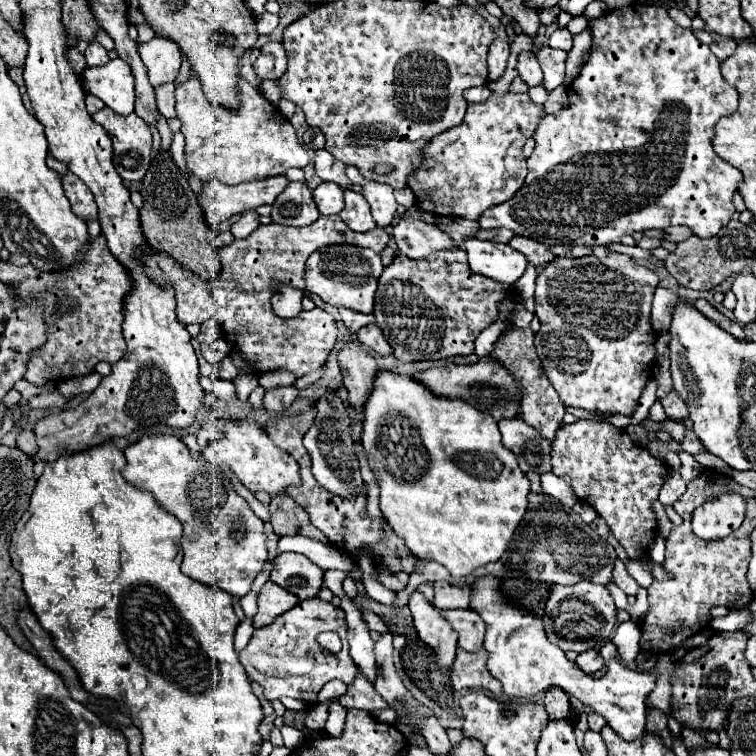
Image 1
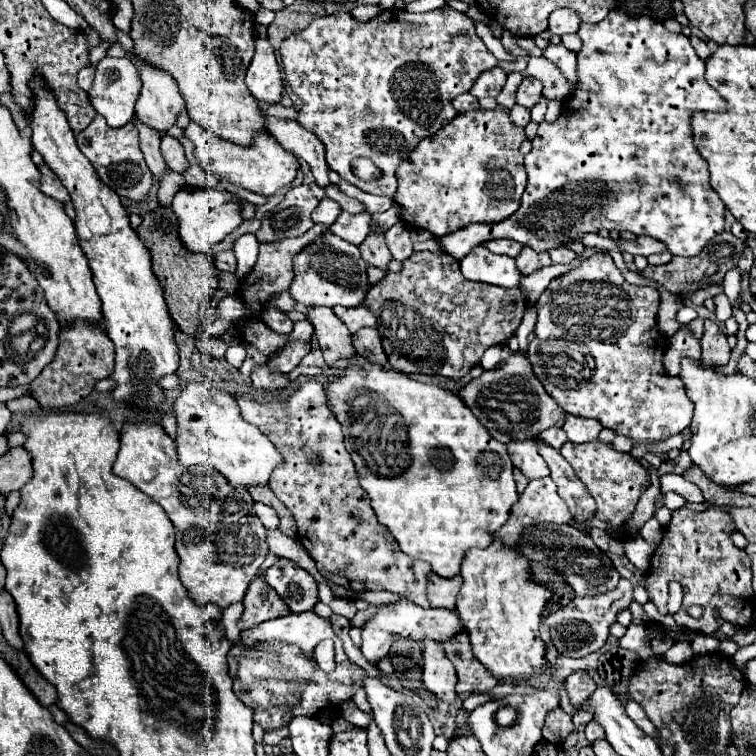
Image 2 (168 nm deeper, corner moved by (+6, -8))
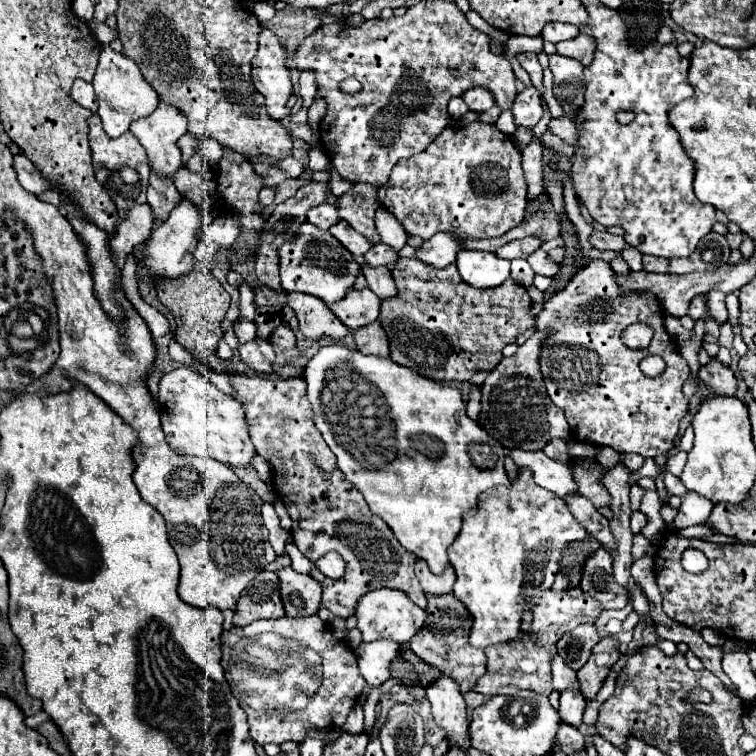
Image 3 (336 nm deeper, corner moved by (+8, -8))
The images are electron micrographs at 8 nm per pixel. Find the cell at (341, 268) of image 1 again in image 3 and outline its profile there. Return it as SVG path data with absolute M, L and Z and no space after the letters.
M303 222L299 232L279 248L279 266L281 266L281 284L287 292L305 292L319 296L325 304L333 304L351 290L359 264L353 262L353 256L335 240L327 230L319 230L317 226Z

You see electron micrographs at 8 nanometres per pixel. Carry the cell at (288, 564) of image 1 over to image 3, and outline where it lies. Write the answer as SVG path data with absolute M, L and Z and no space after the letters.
M283 568L277 576L281 580L281 600L289 618L317 614L321 608L321 584L317 580L293 568Z

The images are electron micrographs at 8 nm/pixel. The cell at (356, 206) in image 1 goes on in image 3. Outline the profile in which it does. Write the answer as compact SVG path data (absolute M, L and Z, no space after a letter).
M339 220L335 226L329 228L329 232L331 232L353 256L363 256L363 254L371 248L371 244L369 244L359 232L355 232L345 220Z

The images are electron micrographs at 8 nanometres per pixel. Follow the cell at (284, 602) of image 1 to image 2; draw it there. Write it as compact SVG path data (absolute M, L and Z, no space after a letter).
M255 578L243 598L243 616L239 618L239 630L249 630L261 622L289 614L289 606L277 596L277 592L263 580Z

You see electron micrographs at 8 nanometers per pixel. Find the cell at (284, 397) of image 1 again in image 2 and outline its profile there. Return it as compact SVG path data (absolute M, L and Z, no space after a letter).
M267 366L253 368L251 380L253 380L253 388L261 390L261 392L279 392L279 390L285 390L289 386L289 380L285 374L273 372Z

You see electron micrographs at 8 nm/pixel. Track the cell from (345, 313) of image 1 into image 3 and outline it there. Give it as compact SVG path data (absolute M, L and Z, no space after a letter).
M369 288L351 290L347 292L347 298L339 300L337 304L329 304L331 312L351 330L375 322L379 318L379 306L381 300Z

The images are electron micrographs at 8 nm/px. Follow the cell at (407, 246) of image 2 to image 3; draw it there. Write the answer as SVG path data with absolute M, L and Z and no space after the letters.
M375 244L367 254L365 254L365 264L375 268L375 266L385 266L389 262L397 260L397 252L389 248L387 244Z

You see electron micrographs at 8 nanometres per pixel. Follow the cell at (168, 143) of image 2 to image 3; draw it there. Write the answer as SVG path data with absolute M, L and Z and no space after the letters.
M187 132L181 140L179 140L179 148L181 148L181 154L183 154L183 162L187 164L187 160L195 154L199 146L199 138L197 136L191 136L191 132Z

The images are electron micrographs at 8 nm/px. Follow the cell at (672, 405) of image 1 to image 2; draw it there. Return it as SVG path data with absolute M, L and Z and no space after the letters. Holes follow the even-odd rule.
M595 254L583 262L583 270L587 270L585 284L567 282L565 276L553 278L535 304L539 312L535 336L541 340L529 344L529 362L535 376L565 412L597 418L605 428L631 436L633 442L657 442L683 432L691 424L693 402L689 402L679 378L665 378L667 372L663 368L663 352L667 340L657 330L659 292L649 286L639 288L627 284L611 256ZM555 368L565 368L573 374L563 372L553 376L551 372L555 372Z

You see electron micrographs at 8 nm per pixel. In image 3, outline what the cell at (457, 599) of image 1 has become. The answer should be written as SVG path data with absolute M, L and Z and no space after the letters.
M417 560L415 562L415 576L421 582L421 588L429 594L447 594L453 590L455 570L451 566L447 566L443 574L435 576L429 572L429 566L423 560Z

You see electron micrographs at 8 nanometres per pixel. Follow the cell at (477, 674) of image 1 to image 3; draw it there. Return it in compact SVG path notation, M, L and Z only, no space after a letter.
M453 592L443 596L427 596L427 624L423 624L423 632L411 640L409 648L427 664L437 668L441 674L451 676L459 684L459 692L469 692L475 682L485 674L485 652L471 648L469 630L471 630L471 614L467 608L455 600Z

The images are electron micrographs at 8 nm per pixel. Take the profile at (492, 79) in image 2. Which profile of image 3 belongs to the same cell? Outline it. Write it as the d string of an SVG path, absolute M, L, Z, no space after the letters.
M471 88L461 98L465 100L465 104L467 104L467 108L471 112L479 112L479 114L485 112L487 108L491 108L495 104L491 92L487 92L485 88Z

